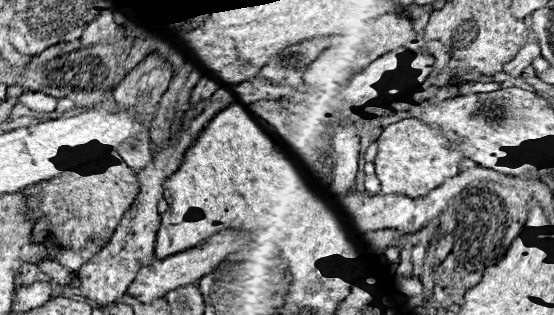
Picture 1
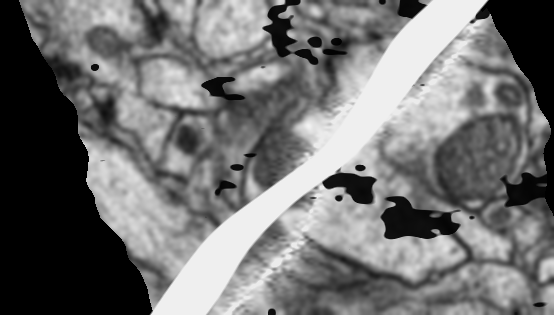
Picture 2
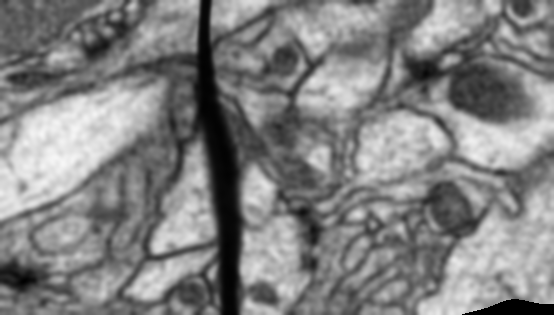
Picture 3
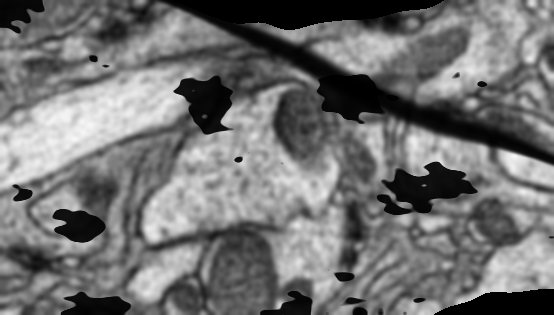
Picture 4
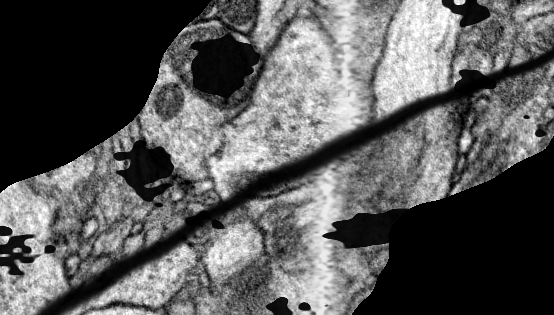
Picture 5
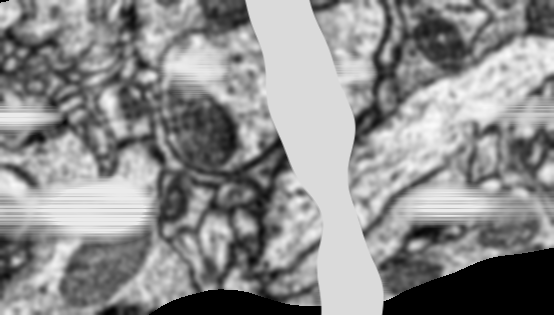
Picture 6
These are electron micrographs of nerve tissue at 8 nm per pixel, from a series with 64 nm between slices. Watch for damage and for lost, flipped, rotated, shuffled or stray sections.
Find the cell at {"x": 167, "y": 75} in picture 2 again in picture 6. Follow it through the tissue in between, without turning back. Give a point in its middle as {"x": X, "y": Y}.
{"x": 135, "y": 180}

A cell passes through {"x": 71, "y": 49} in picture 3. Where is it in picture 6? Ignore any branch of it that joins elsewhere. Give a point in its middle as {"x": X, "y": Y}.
{"x": 484, "y": 161}

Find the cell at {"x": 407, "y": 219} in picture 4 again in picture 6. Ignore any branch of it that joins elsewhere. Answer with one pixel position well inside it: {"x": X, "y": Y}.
{"x": 64, "y": 106}

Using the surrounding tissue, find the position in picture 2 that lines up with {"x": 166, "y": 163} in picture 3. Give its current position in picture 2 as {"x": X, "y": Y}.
{"x": 391, "y": 286}

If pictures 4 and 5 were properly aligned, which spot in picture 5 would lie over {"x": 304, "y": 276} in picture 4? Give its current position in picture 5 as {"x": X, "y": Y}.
{"x": 174, "y": 116}

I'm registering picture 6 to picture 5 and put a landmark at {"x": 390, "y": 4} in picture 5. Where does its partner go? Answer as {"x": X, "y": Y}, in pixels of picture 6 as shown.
{"x": 450, "y": 63}

